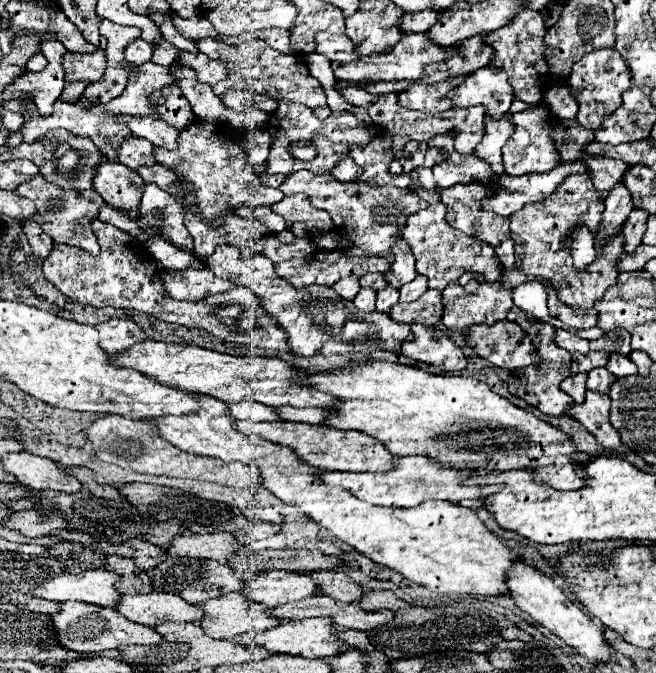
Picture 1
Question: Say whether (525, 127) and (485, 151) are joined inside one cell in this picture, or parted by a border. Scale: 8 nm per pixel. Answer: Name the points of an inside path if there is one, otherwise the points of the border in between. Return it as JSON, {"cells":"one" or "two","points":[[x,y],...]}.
{"cells":"two","points":[[504,173],[502,148],[515,130],[515,124],[512,124],[511,121],[512,114],[523,112],[531,107],[531,105]]}

